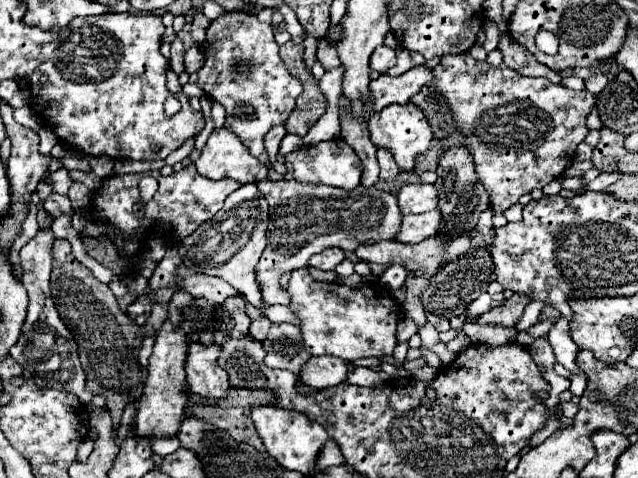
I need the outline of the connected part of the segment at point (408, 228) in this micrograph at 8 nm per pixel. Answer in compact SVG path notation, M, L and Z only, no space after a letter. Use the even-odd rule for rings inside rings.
M430 210L426 214L412 214L412 216L404 216L402 220L402 234L398 234L396 240L402 242L422 242L428 236L434 236L442 230L442 214L440 210Z

